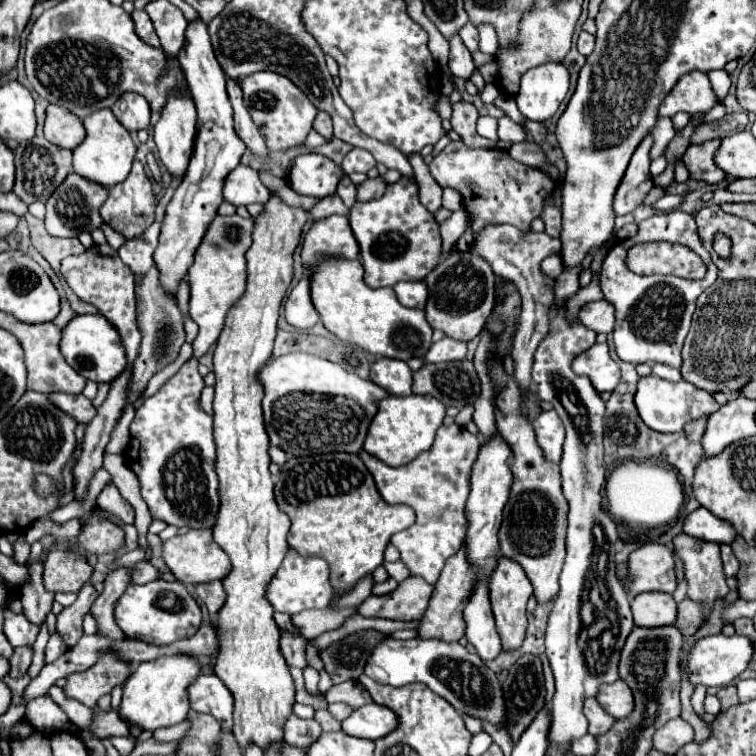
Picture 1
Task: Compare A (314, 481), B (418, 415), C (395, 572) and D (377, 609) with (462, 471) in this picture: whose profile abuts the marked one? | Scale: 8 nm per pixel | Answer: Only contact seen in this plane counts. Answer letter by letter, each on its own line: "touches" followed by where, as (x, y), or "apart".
A: touches (385, 500)
B: touches (408, 461)
C: touches (405, 565)
D: touches (423, 579)

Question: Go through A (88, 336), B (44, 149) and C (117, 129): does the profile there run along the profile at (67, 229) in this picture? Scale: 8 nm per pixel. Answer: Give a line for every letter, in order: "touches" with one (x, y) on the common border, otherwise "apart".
A: apart
B: touches (58, 187)
C: touches (90, 180)

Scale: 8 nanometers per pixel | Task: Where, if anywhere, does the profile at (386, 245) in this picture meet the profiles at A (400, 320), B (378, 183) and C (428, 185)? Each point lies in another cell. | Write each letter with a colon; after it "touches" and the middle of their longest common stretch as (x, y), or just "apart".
A: touches (365, 282)
B: touches (375, 198)
C: touches (419, 198)

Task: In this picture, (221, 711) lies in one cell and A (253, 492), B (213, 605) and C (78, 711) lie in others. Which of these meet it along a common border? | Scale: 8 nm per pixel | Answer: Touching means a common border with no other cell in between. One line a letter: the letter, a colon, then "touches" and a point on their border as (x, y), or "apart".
A: touches (230, 694)
B: apart
C: apart

